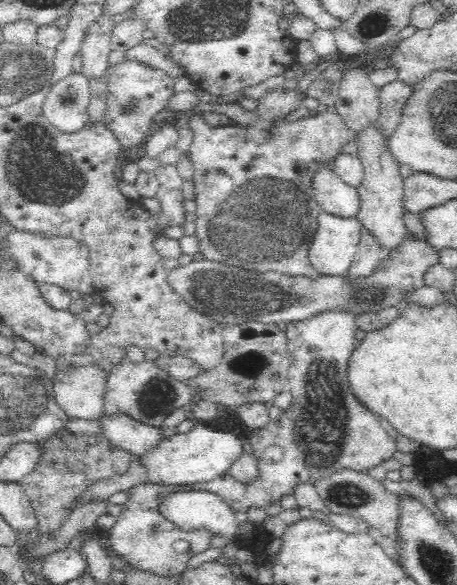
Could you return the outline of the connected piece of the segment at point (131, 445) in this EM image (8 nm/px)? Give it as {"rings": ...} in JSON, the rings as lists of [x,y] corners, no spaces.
{"rings":[[[102,412],[93,420],[99,424],[101,434],[115,447],[126,449],[134,456],[148,452],[163,438],[157,427],[145,425],[143,422],[123,412]]]}

